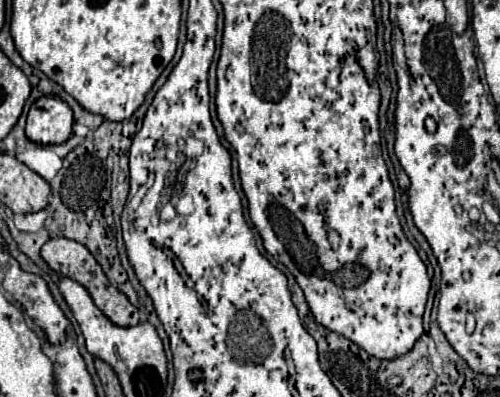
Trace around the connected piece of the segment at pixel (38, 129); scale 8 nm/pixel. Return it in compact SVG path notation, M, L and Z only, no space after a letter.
M54 96L38 98L26 120L26 136L36 144L64 144L72 134L72 108Z

